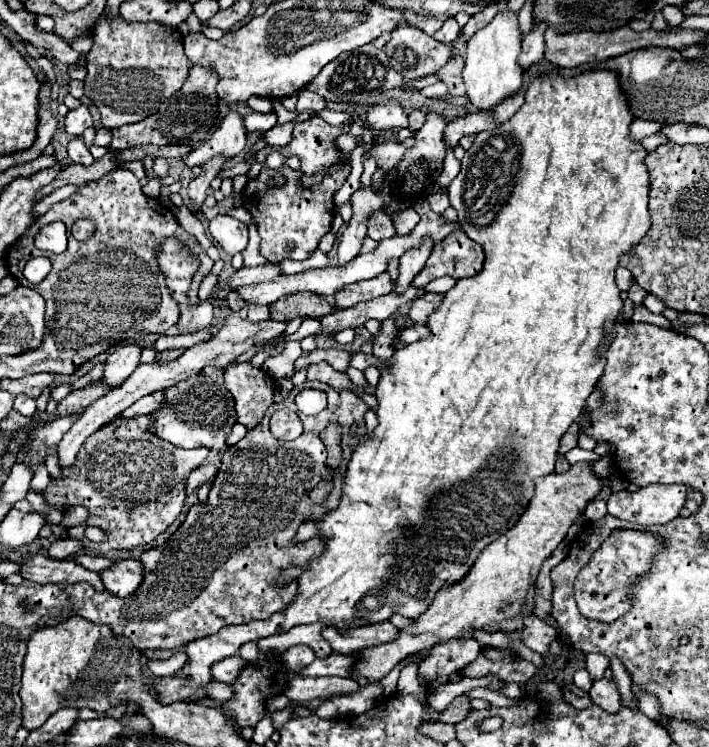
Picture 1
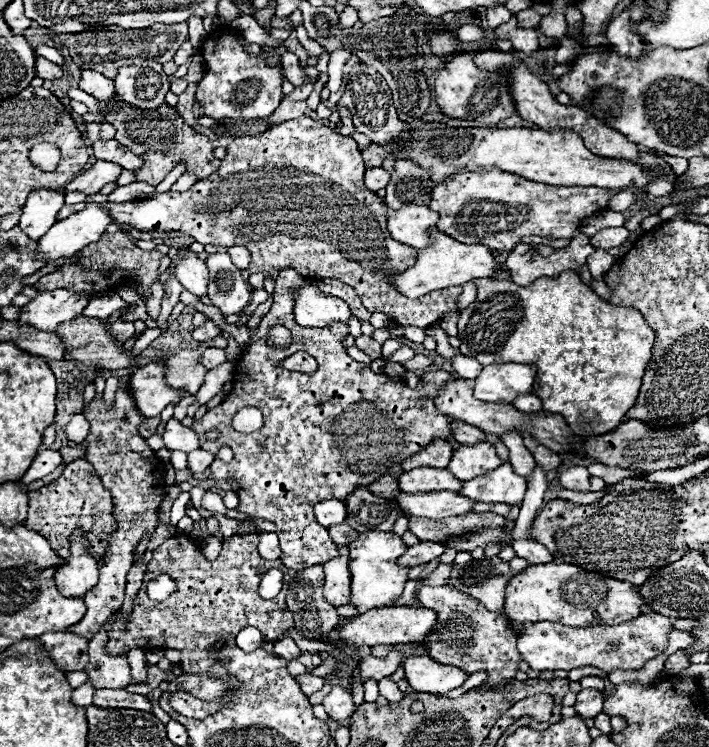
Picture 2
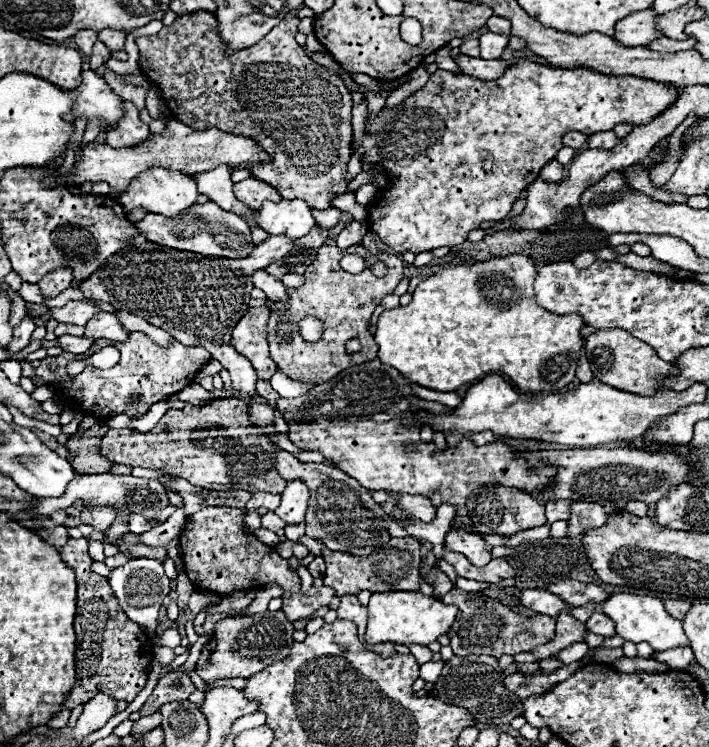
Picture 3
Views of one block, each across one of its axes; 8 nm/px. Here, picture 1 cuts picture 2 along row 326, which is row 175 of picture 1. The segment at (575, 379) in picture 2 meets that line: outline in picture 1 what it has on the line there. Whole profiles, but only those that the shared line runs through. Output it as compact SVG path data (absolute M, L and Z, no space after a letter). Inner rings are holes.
M582 70L576 76L564 78L564 76L538 76L526 90L526 102L522 108L500 128L494 128L490 132L478 132L474 138L474 144L466 150L462 158L460 174L452 180L448 188L450 206L458 212L458 224L466 232L466 236L478 244L482 244L486 260L480 274L474 278L458 280L452 290L444 294L444 300L440 308L428 318L426 326L430 330L430 336L404 346L394 352L394 356L380 364L372 354L358 352L352 358L352 366L360 371L366 370L371 365L377 366L380 370L380 382L376 386L376 398L378 398L378 426L374 428L374 434L364 434L360 442L354 446L350 462L346 466L346 476L342 484L342 498L336 510L330 510L322 520L308 520L298 528L298 534L294 538L296 544L322 538L326 542L326 550L322 556L310 560L304 568L292 566L286 568L276 580L278 586L286 586L292 580L298 582L298 594L284 610L272 614L266 620L252 620L248 624L240 626L226 626L214 636L198 638L186 644L184 652L188 656L188 662L174 674L166 678L154 678L152 688L158 694L160 704L172 704L172 702L196 702L208 698L206 684L214 682L212 676L212 664L220 662L228 656L238 656L238 648L246 642L258 642L260 638L284 634L292 626L298 624L312 624L322 622L324 626L334 626L340 634L344 634L350 628L360 628L368 624L388 622L394 614L406 616L406 618L418 618L422 616L428 606L434 602L434 596L438 590L452 586L460 582L472 568L474 560L486 548L490 542L494 542L502 532L510 530L522 512L526 510L530 498L534 496L534 478L548 476L554 470L554 462L558 456L558 442L562 434L568 430L568 426L580 416L580 412L586 406L586 398L592 394L596 382L600 380L606 364L606 350L608 344L612 344L612 336L616 336L616 322L622 312L622 298L620 290L614 282L614 270L618 266L618 258L628 252L628 248L636 246L644 234L650 228L650 216L648 216L648 190L650 190L650 174L644 166L644 160L648 152L644 146L630 138L630 124L634 120L634 114L628 108L628 102L620 90L618 74L610 70ZM432 518L444 518L444 538L432 536L430 532L430 520Z

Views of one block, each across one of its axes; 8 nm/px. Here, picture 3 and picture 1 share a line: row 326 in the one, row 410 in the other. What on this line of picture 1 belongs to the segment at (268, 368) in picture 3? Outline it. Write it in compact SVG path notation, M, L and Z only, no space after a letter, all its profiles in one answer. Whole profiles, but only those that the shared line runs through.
M230 364L224 372L224 386L234 398L236 422L254 430L264 418L268 406L274 402L274 379L264 374L262 368L252 368L252 364Z

